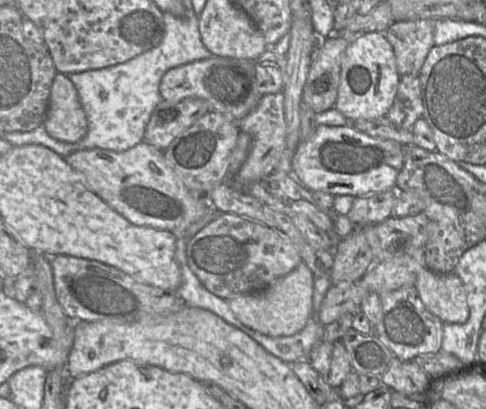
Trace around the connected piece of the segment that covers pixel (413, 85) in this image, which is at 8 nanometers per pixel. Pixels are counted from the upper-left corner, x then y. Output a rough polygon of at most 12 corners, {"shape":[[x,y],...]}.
{"shape":[[419,75],[401,76],[385,115],[412,130],[422,117]]}

